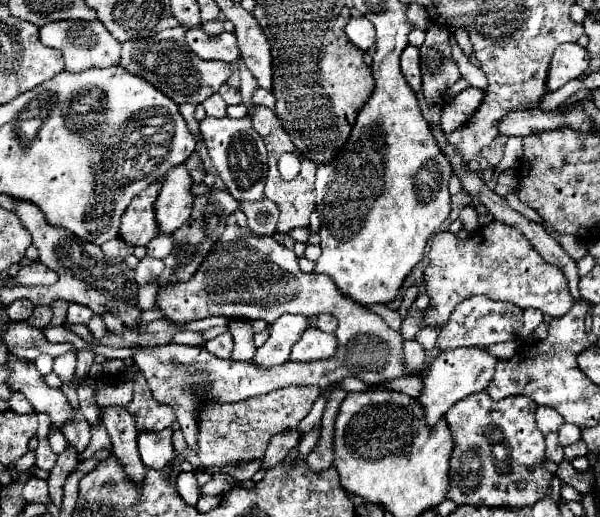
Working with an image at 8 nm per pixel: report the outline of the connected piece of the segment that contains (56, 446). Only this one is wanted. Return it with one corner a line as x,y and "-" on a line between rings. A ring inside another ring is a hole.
59,429
50,430
47,439
51,450
55,454
60,454
69,445
65,436
63,436
62,432

